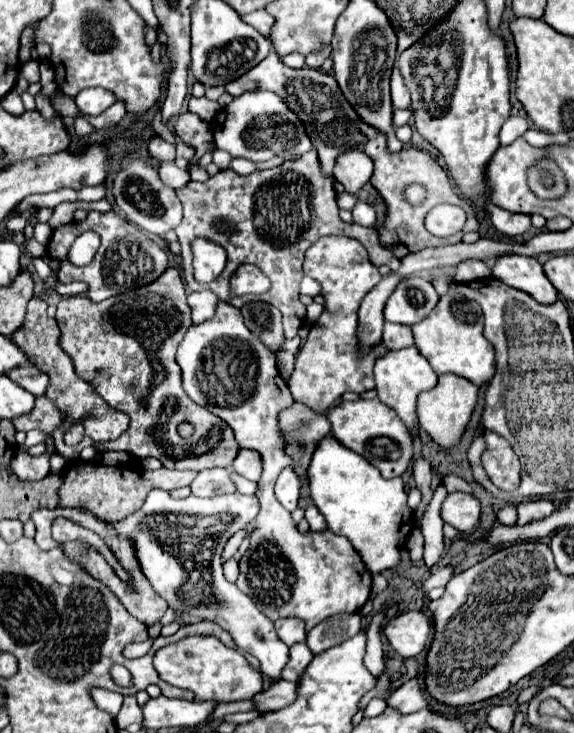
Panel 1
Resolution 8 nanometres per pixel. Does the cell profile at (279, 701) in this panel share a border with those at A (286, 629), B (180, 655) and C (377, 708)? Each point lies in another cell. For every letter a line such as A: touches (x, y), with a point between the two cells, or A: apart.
A: apart
B: touches (256, 694)
C: apart

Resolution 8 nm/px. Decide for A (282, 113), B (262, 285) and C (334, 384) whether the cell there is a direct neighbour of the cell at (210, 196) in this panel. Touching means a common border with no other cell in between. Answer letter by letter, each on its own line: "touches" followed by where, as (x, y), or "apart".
A: touches (305, 151)
B: touches (262, 273)
C: touches (345, 236)

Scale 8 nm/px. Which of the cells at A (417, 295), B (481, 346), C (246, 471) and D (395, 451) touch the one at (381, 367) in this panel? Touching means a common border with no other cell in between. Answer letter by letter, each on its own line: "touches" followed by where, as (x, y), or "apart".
A: apart
B: touches (426, 359)
C: apart
D: touches (390, 407)

